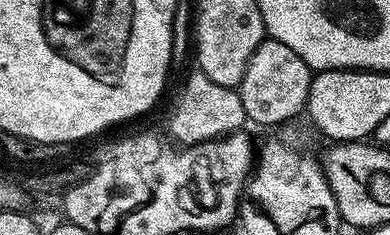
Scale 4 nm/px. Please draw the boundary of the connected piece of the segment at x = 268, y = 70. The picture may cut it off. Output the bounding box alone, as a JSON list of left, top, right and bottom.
[239,37,313,127]

